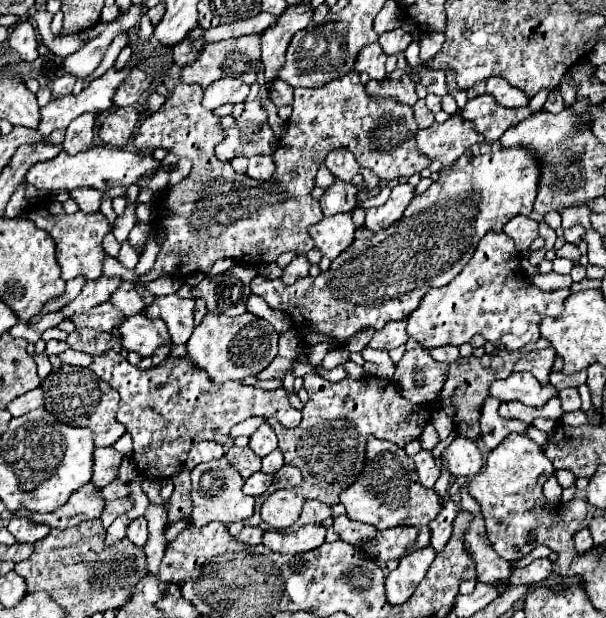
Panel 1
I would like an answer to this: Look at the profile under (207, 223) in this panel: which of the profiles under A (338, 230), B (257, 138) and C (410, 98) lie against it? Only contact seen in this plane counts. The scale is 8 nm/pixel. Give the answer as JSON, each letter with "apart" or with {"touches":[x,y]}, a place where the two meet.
{"A":{"touches":[308,232]},"B":{"touches":[217,145]},"C":{"touches":[385,99]}}

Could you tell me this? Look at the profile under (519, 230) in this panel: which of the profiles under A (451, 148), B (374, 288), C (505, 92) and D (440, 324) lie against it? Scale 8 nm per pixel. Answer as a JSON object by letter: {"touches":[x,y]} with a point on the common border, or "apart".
{"A":"apart","B":{"touches":[511,218]},"C":"apart","D":{"touches":[513,241]}}

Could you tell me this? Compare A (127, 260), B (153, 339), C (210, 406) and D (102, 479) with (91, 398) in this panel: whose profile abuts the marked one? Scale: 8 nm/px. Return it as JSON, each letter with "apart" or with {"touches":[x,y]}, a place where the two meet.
{"A":"apart","B":"apart","C":{"touches":[115,390]},"D":{"touches":[103,446]}}

